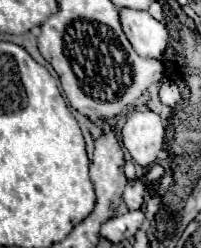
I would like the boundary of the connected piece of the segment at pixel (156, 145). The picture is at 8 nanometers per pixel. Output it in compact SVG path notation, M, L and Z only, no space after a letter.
M150 109L132 111L122 129L122 143L132 155L132 161L140 167L156 163L158 153L164 149L164 125L162 119Z

